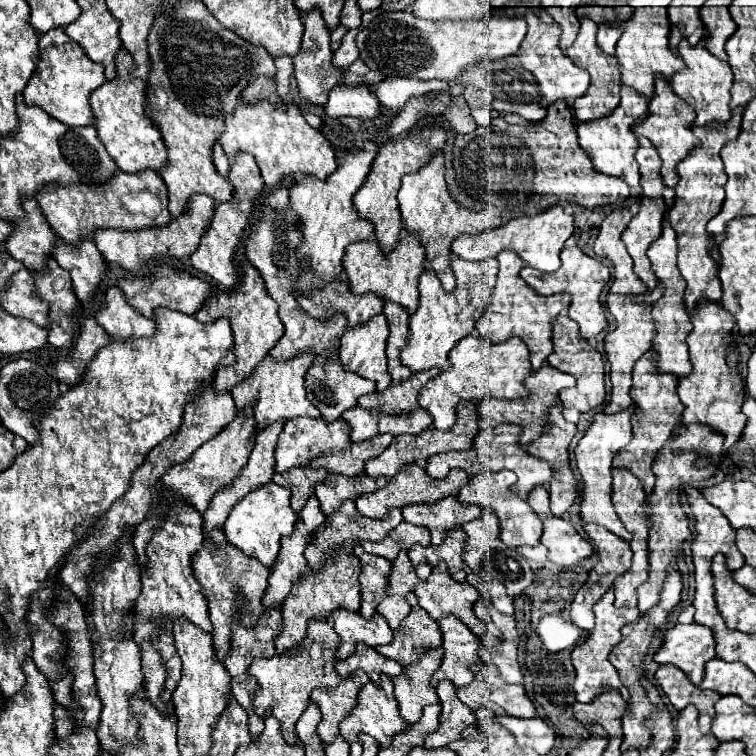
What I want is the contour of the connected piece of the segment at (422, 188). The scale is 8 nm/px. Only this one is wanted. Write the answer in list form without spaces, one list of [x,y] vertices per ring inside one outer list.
[[[443,151],[431,158],[431,162],[419,168],[413,174],[405,174],[401,180],[401,190],[397,194],[401,218],[407,234],[417,234],[421,246],[427,250],[427,260],[435,270],[437,278],[441,280],[443,288],[453,292],[455,290],[455,274],[451,270],[451,242],[463,234],[481,234],[485,230],[501,226],[501,218],[489,208],[489,204],[480,202],[478,210],[467,210],[459,206],[445,184],[445,159]]]

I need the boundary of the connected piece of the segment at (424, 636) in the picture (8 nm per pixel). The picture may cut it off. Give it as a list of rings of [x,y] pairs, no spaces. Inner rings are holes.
[[[407,594],[407,602],[411,604],[411,614],[401,622],[401,630],[395,632],[395,638],[387,646],[377,646],[377,652],[409,666],[409,662],[417,662],[425,650],[441,646],[441,630],[439,624],[425,614],[425,610],[417,604],[417,596]]]

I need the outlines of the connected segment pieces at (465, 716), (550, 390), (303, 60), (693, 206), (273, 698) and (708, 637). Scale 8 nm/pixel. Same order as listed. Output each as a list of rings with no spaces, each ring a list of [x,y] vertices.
[[[449,680],[439,682],[437,694],[441,698],[441,708],[443,708],[439,730],[425,738],[425,746],[433,748],[433,750],[435,748],[445,748],[451,742],[459,740],[463,730],[477,722],[475,712],[457,698],[457,688]]]
[[[543,364],[541,370],[533,372],[525,384],[531,384],[531,396],[529,398],[521,398],[521,400],[485,400],[481,406],[479,406],[479,414],[481,418],[491,418],[499,424],[519,424],[523,428],[523,434],[521,434],[521,444],[527,446],[529,442],[537,440],[543,432],[545,432],[545,426],[549,424],[549,408],[551,406],[557,406],[559,404],[559,392],[563,388],[571,388],[575,386],[575,378],[549,366],[549,364]]]
[[[317,10],[309,12],[309,14],[301,14],[301,20],[305,24],[305,34],[303,34],[303,42],[301,42],[301,50],[299,54],[293,58],[295,62],[295,80],[297,80],[297,88],[299,94],[315,104],[315,106],[325,106],[327,104],[327,94],[333,86],[339,84],[339,78],[343,74],[343,70],[331,66],[331,48],[329,48],[329,30],[325,30],[325,22],[321,22],[321,14],[317,14]]]
[[[735,108],[731,112],[731,120],[725,124],[719,122],[711,122],[707,126],[691,126],[691,130],[695,132],[695,136],[699,138],[701,146],[697,146],[689,158],[685,158],[679,166],[677,166],[677,174],[679,174],[679,184],[675,186],[676,192],[675,202],[673,206],[667,210],[667,220],[671,224],[671,228],[677,232],[677,244],[679,244],[679,272],[687,282],[685,288],[685,296],[683,302],[687,306],[687,312],[691,316],[695,316],[697,306],[703,300],[709,302],[721,302],[721,280],[717,276],[717,266],[713,266],[715,262],[707,256],[707,250],[711,246],[711,238],[705,230],[705,224],[721,210],[721,202],[725,200],[725,170],[723,170],[723,162],[719,158],[719,150],[725,146],[725,142],[737,138],[739,128],[741,128],[741,114],[743,108]]]
[[[313,620],[309,622],[307,628],[307,638],[301,644],[301,648],[285,654],[285,656],[273,656],[273,658],[257,658],[249,672],[257,678],[261,690],[253,698],[255,714],[259,718],[267,718],[267,708],[271,708],[271,714],[279,720],[281,724],[281,734],[287,744],[297,742],[297,732],[295,724],[299,716],[307,710],[311,702],[311,692],[315,688],[335,688],[341,680],[335,670],[335,650],[339,646],[337,632],[329,622],[319,622]]]
[[[677,624],[667,630],[665,644],[655,654],[657,664],[679,666],[693,684],[701,684],[705,676],[705,664],[715,658],[713,630],[703,624]]]

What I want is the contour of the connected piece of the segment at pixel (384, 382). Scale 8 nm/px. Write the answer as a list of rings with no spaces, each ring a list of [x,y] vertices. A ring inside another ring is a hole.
[[[377,314],[367,324],[347,328],[339,346],[341,366],[349,372],[357,372],[377,384],[377,392],[391,384],[385,362],[385,342],[389,326],[383,314]]]

